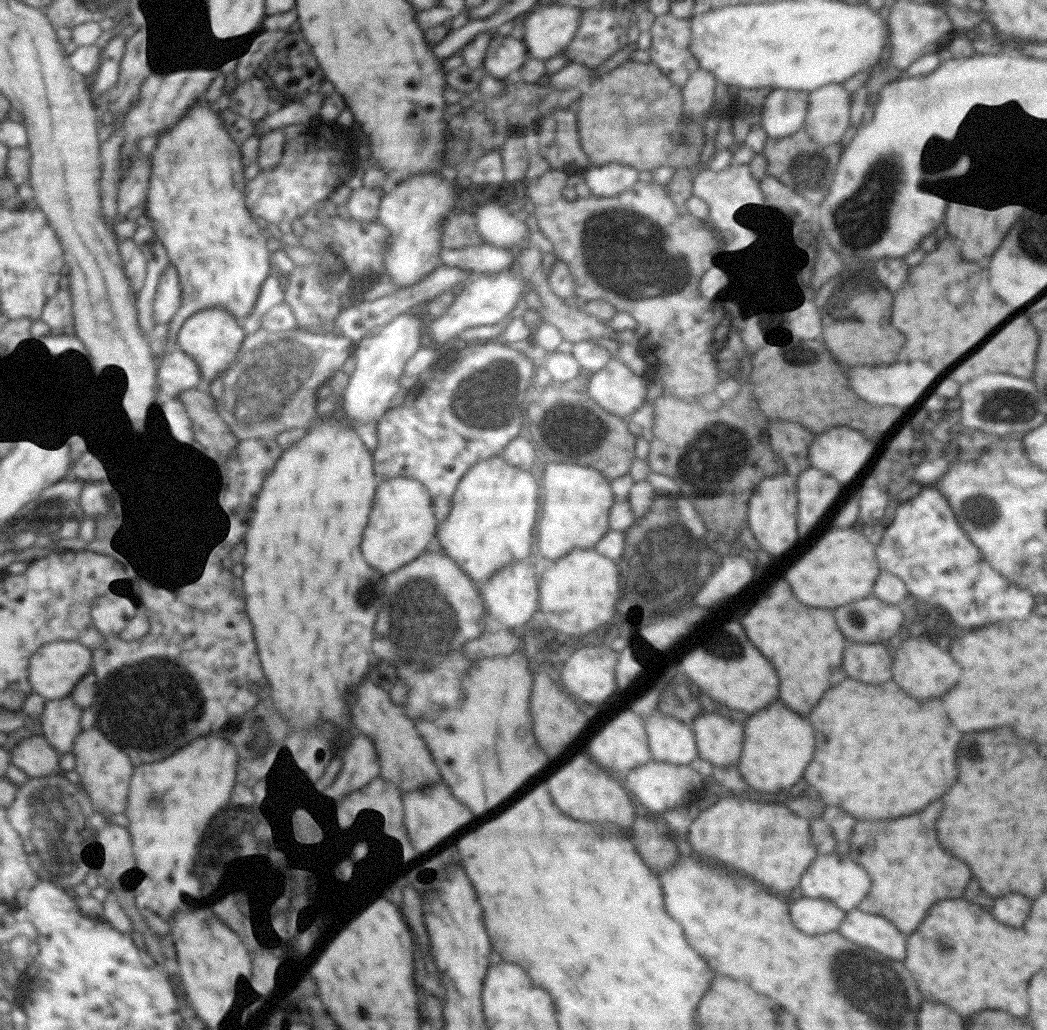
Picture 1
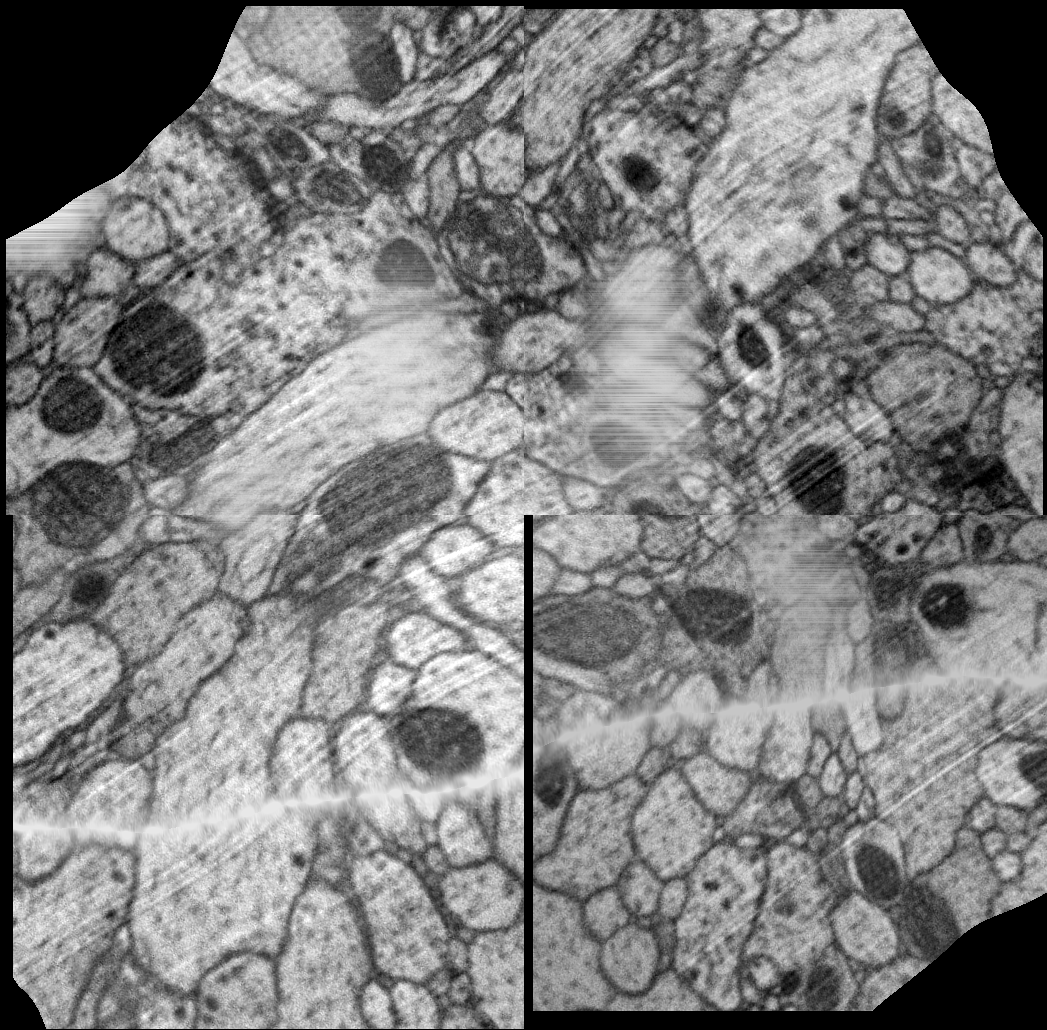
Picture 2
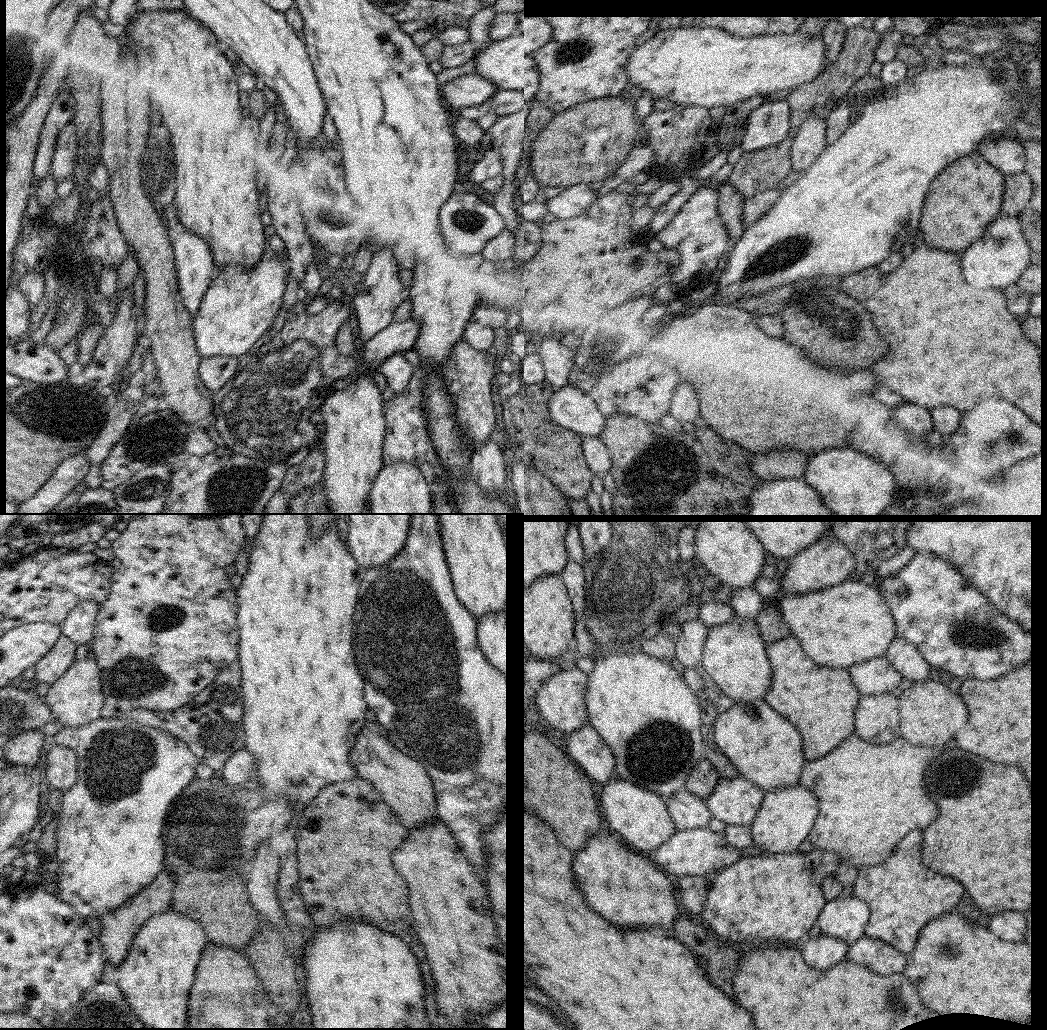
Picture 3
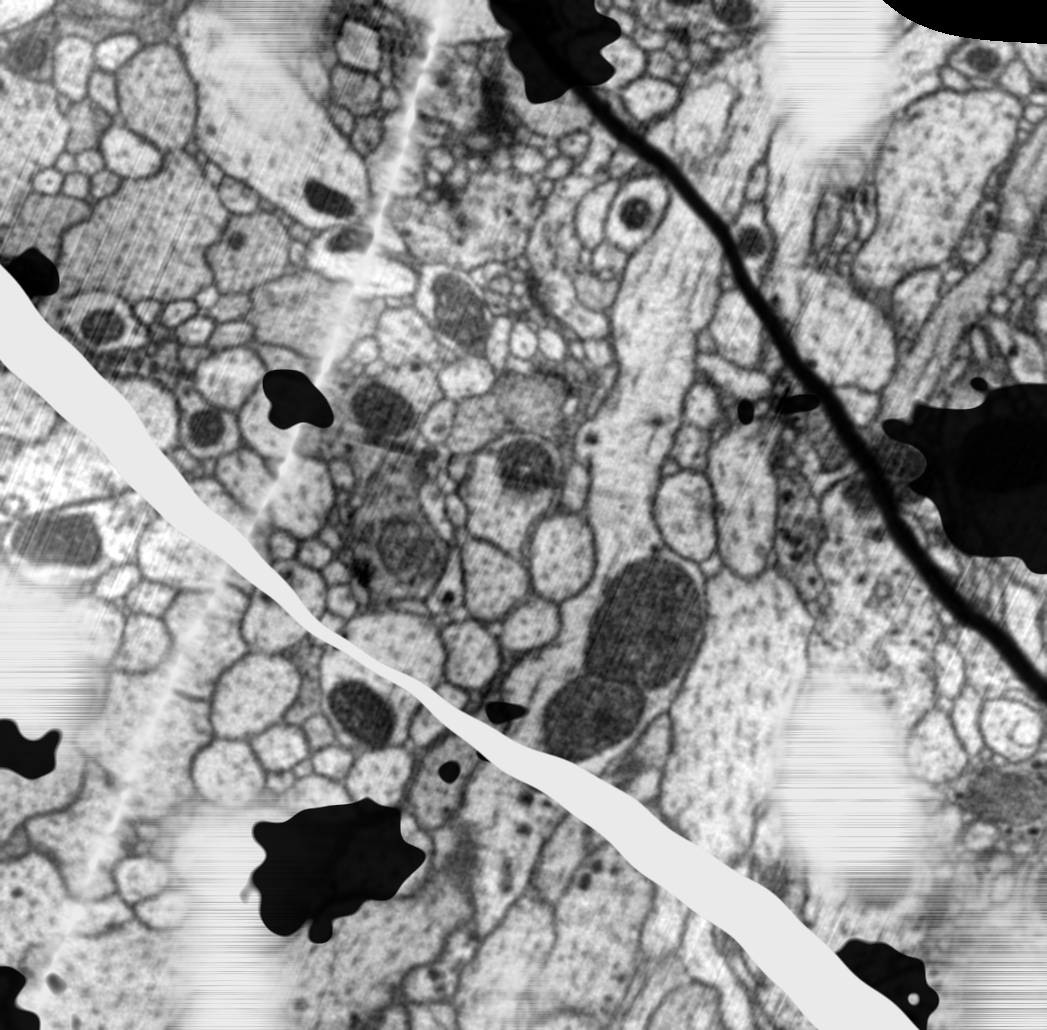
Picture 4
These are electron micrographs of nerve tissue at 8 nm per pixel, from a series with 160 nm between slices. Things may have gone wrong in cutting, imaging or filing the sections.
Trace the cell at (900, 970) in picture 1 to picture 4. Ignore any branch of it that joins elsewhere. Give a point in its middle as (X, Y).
(124, 989)

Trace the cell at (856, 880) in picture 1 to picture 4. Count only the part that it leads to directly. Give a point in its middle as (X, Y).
(137, 878)

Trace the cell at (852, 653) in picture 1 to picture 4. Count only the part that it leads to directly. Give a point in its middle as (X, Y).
(144, 642)

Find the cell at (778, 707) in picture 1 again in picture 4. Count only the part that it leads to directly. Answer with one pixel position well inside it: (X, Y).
(226, 773)

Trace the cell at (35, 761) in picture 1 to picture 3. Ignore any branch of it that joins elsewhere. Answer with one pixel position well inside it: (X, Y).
(26, 749)

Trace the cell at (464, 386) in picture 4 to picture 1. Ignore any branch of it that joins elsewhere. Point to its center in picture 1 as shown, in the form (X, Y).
(618, 388)

